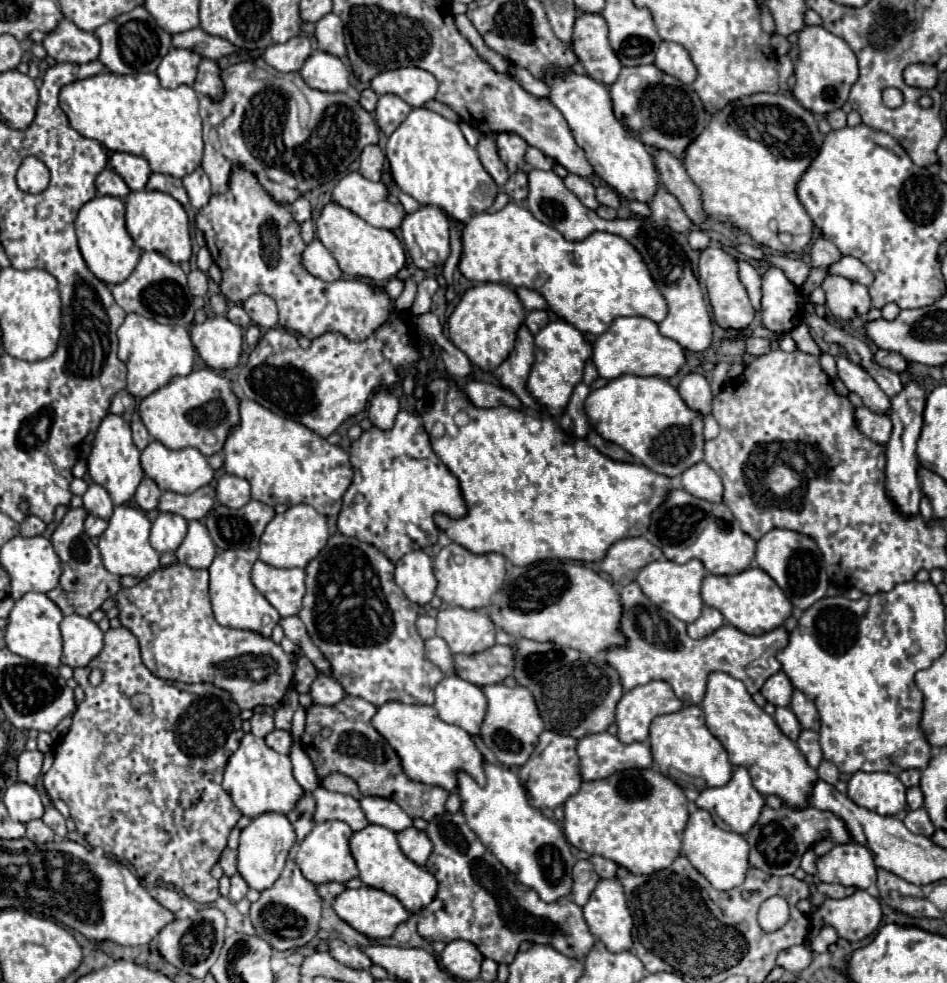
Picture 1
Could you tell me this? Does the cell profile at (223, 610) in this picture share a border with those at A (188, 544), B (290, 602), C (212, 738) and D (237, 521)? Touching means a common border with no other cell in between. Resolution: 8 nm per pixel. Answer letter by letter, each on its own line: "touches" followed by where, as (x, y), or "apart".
A: touches (213, 559)
B: touches (260, 591)
C: apart
D: touches (238, 549)

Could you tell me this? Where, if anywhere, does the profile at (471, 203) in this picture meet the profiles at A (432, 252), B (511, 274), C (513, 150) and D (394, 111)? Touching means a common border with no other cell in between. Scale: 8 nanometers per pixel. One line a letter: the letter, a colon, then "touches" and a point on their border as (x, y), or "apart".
A: touches (449, 228)
B: touches (460, 253)
C: apart
D: touches (401, 123)

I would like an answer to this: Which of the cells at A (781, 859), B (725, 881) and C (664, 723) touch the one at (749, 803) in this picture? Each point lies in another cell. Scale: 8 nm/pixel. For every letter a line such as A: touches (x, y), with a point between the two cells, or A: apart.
A: touches (756, 821)
B: touches (718, 824)
C: touches (718, 786)

